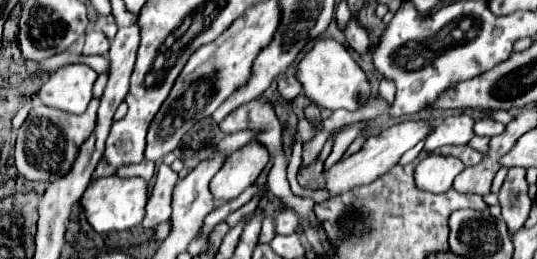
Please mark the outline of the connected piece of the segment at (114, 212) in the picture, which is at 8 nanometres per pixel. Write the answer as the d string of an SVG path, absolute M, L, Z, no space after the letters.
M118 175L100 177L90 181L88 189L80 197L80 205L84 209L84 217L92 231L96 233L110 233L110 231L124 231L130 227L136 227L144 219L144 207L148 201L148 183L140 177L122 179Z

